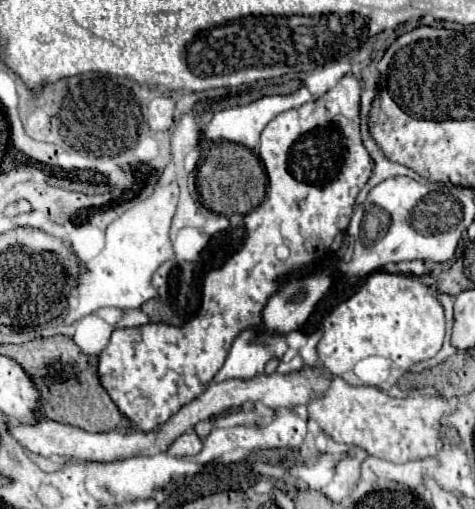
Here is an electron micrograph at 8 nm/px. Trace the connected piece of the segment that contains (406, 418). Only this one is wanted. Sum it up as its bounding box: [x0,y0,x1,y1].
[308,377,456,463]

